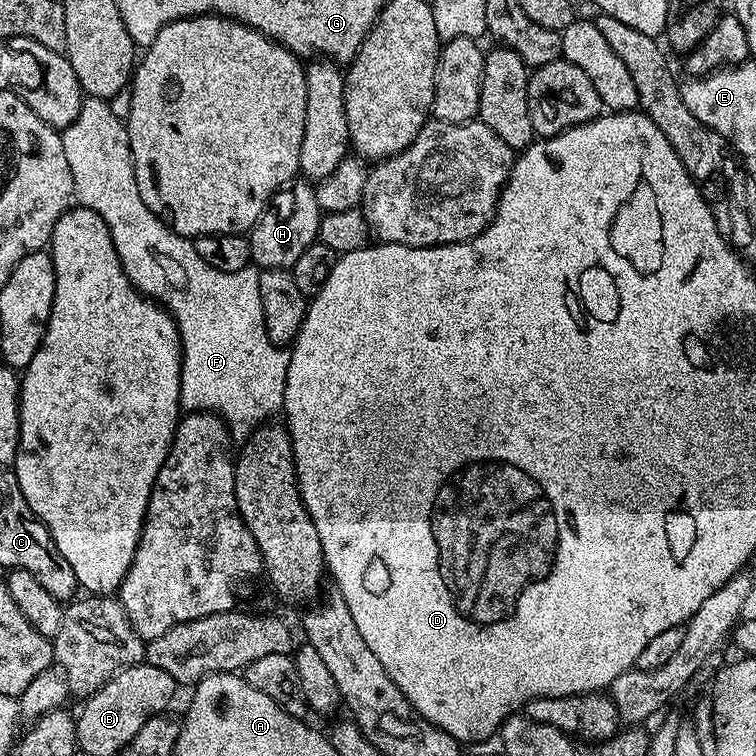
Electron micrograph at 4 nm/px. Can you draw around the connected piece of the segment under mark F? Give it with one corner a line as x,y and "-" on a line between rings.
85,99
84,104
80,108
78,118
74,118
74,122
69,128
63,129
64,149
66,150
66,162
70,162
70,174
72,175
72,190
75,199
78,201
79,207
94,210
94,214
98,214
98,218
102,218
102,222
106,222
106,226
110,230
110,238
114,242
114,250
118,250
118,258
122,262
124,272
130,278
130,282
138,292
143,292
149,300
157,301
161,308
172,317
176,323
176,329
180,331
180,406
181,409
188,412
211,412
220,417
224,421
229,433
233,437
246,438
254,428
260,427
261,424
271,421
272,416
281,411
284,407
284,383
286,382
286,370
288,369
288,352
283,347
274,342
270,342
270,338
266,334
266,326
264,325
264,315
262,314
262,298
258,290
258,282
260,281
260,272
255,267
249,266
242,270
234,270
227,272
226,270
214,270
214,266
210,266
210,262
202,262
202,258
198,255
195,243
187,236
179,236
179,234
169,228
164,221
160,220
152,211
150,206
146,206
146,202
142,202
142,194
138,194
138,182
134,178
134,166
132,165
132,155
130,154
130,142
128,141
128,130
123,119
116,117
116,112
112,109
113,105
106,100

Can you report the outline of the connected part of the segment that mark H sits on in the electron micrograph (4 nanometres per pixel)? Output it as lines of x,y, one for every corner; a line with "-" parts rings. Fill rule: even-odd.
293,182
280,188
272,195
264,213
256,220
256,224
247,233
251,263
257,269
286,268
291,270
294,262
311,244
317,243
320,235
320,217
315,187
311,183

